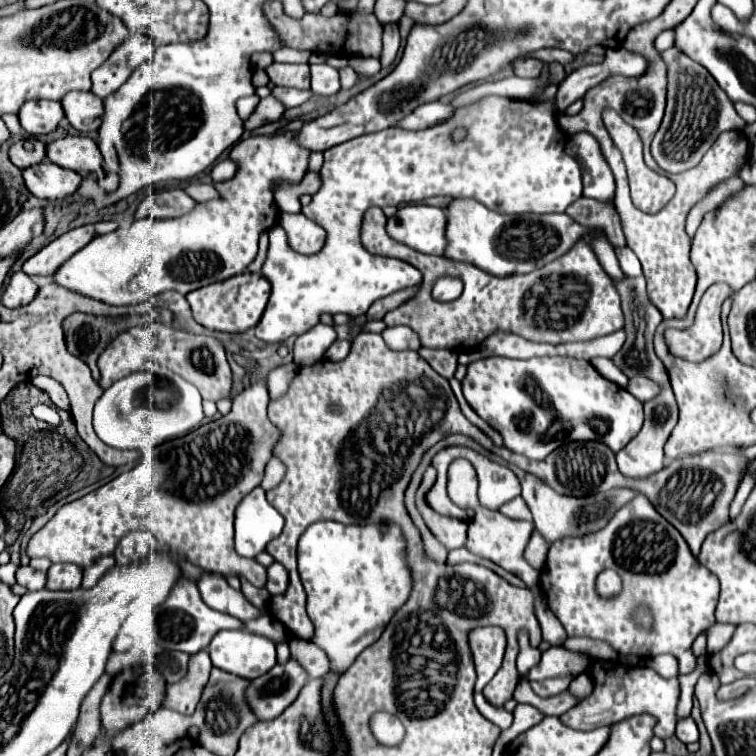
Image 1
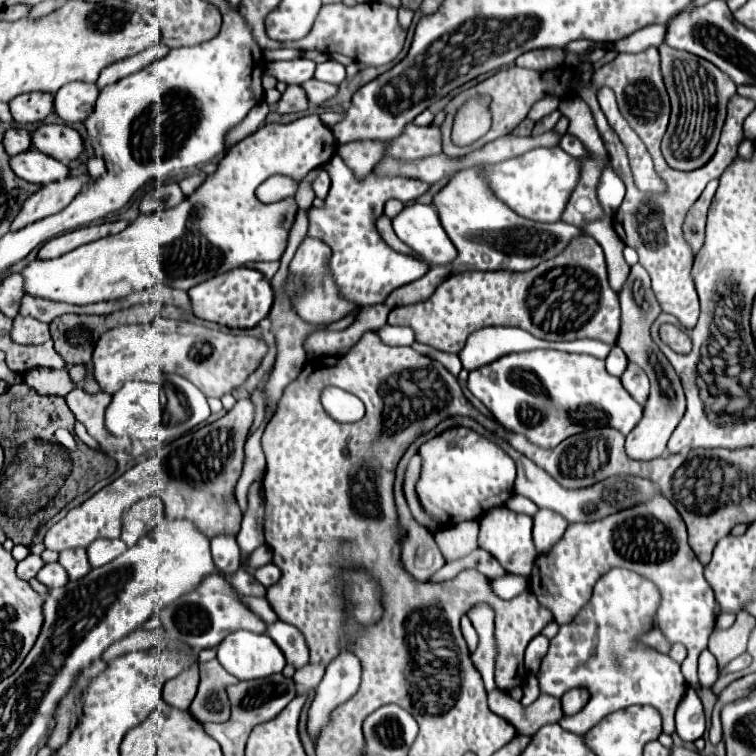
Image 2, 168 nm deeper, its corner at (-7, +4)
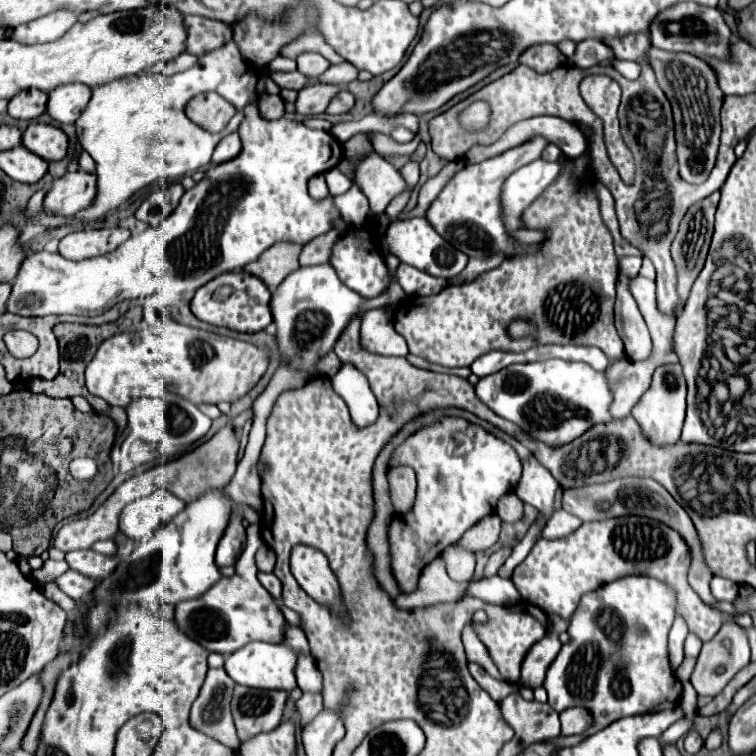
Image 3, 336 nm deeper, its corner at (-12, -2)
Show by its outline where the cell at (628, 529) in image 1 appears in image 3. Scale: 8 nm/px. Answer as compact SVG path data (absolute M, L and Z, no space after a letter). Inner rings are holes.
M618 517L582 523L564 539L538 539L530 555L514 569L512 581L526 603L540 607L546 615L558 615L564 621L570 621L584 593L596 591L600 585L626 575L648 575L674 587L676 615L686 621L690 633L706 643L718 633L720 625L724 623L724 615L700 601L700 597L688 585L690 563L692 551L688 543L668 525L648 517Z

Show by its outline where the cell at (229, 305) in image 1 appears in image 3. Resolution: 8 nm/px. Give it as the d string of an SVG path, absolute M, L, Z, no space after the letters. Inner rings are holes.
M240 271L240 273L218 275L210 283L202 285L196 291L190 307L192 307L192 313L200 321L206 321L210 325L228 327L232 331L242 331L242 333L256 333L256 331L266 329L272 321L270 299L272 297L270 297L268 287L258 277L252 277L250 273Z

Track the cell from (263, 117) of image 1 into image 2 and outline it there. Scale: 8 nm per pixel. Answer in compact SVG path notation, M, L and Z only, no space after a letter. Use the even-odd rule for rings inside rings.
M289 85L287 91L283 93L281 101L277 103L277 111L279 113L299 113L299 111L305 111L307 105L309 105L309 99L307 99L307 93L303 91L303 87Z

